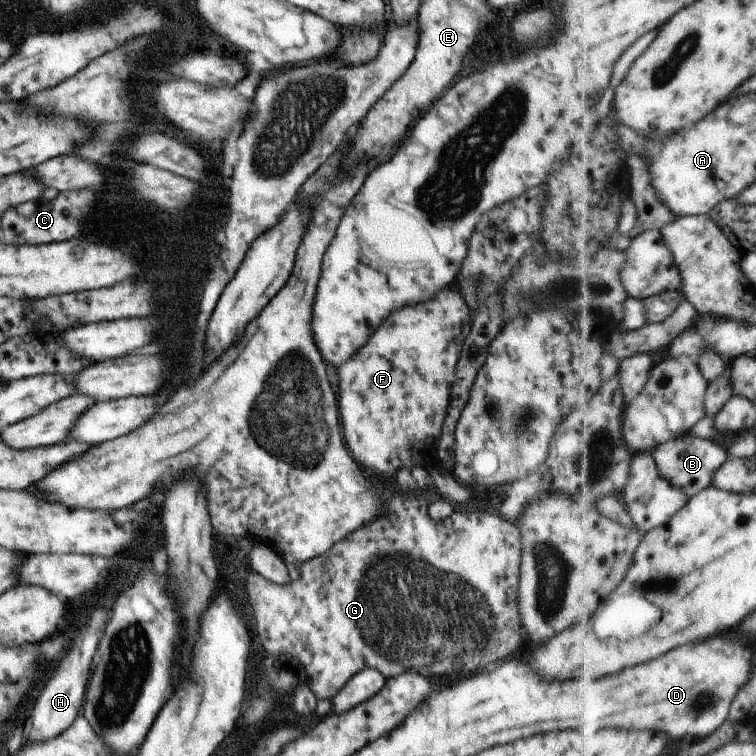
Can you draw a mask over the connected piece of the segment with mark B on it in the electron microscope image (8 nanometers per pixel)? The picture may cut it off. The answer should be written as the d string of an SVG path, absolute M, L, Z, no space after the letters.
M691 433L659 445L653 453L661 478L680 488L689 498L711 487L715 473L730 457L725 447L711 439L696 438Z

